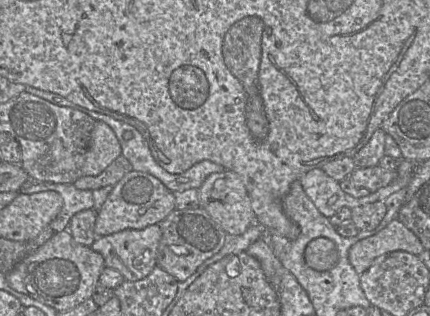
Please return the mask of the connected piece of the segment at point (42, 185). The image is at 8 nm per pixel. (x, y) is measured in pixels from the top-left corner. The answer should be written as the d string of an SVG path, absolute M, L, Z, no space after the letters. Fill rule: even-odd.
M36 182L29 187L21 187L19 192L20 194L33 194L48 190L57 191L63 198L62 209L49 224L49 228L55 233L68 229L68 224L76 213L94 207L92 191L77 189L73 184Z

